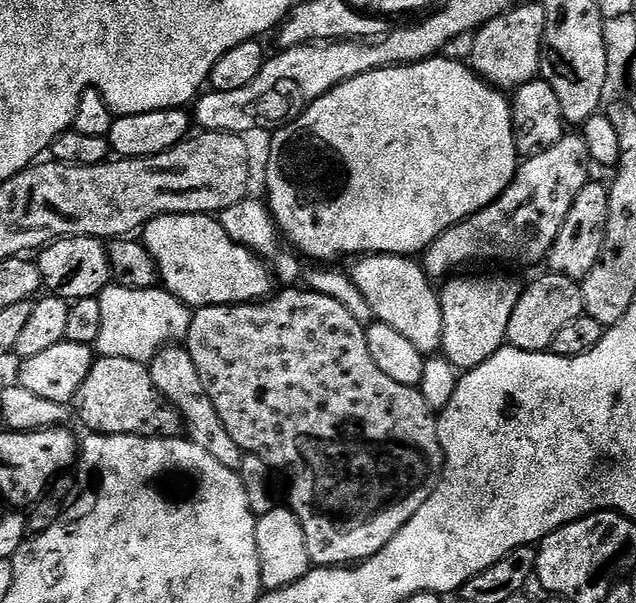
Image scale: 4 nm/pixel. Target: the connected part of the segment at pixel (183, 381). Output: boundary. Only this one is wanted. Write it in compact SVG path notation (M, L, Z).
M169 346L159 352L150 362L154 386L180 412L180 419L186 429L187 439L193 440L206 454L218 458L222 466L239 469L240 463L246 460L246 453L240 449L238 442L230 438L230 430L222 426L222 418L218 418L218 410L214 410L214 402L210 402L210 394L206 394L206 386L198 374L198 366L194 366L194 358L190 358L187 347Z

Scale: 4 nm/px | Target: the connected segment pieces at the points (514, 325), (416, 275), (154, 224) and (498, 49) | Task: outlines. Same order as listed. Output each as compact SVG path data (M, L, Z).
M549 271L548 276L540 276L529 288L525 287L518 298L518 306L514 306L514 314L510 314L510 326L508 327L507 343L518 350L527 352L546 352L551 349L554 338L574 318L584 315L584 299L580 289L581 281L572 280L568 276L562 276L559 272Z
M365 254L351 261L350 275L354 286L362 290L364 303L377 321L398 330L408 341L414 342L425 354L441 351L444 342L444 323L440 293L431 276L424 272L423 263L411 256L381 256Z
M211 215L159 216L144 225L142 242L156 259L166 291L193 310L223 304L251 304L273 295L274 276L268 265L230 238L219 219Z
M521 2L506 14L486 22L474 33L474 50L470 67L494 88L515 90L540 76L540 51L546 30L546 10L543 3Z

